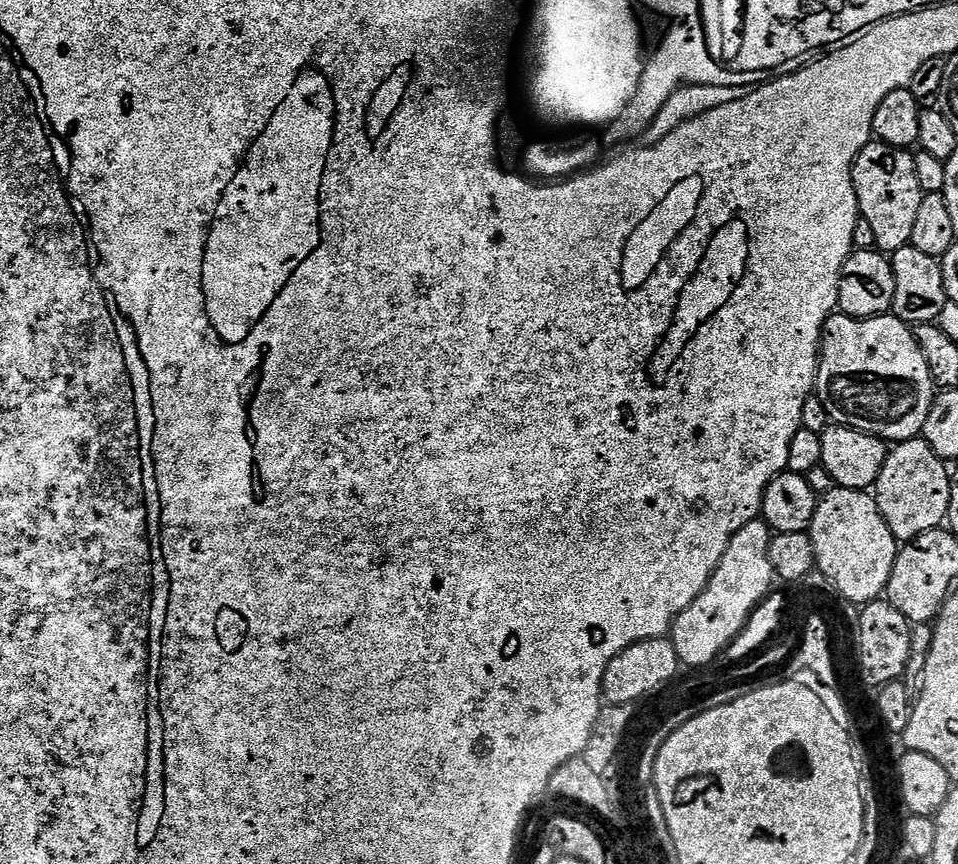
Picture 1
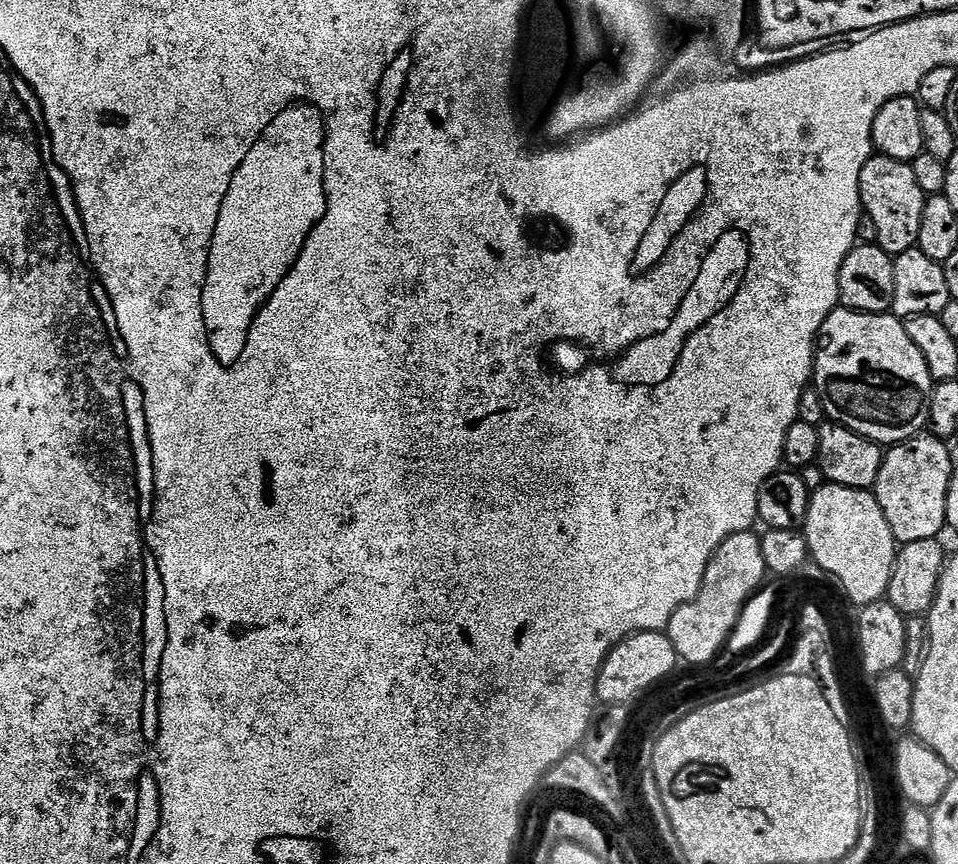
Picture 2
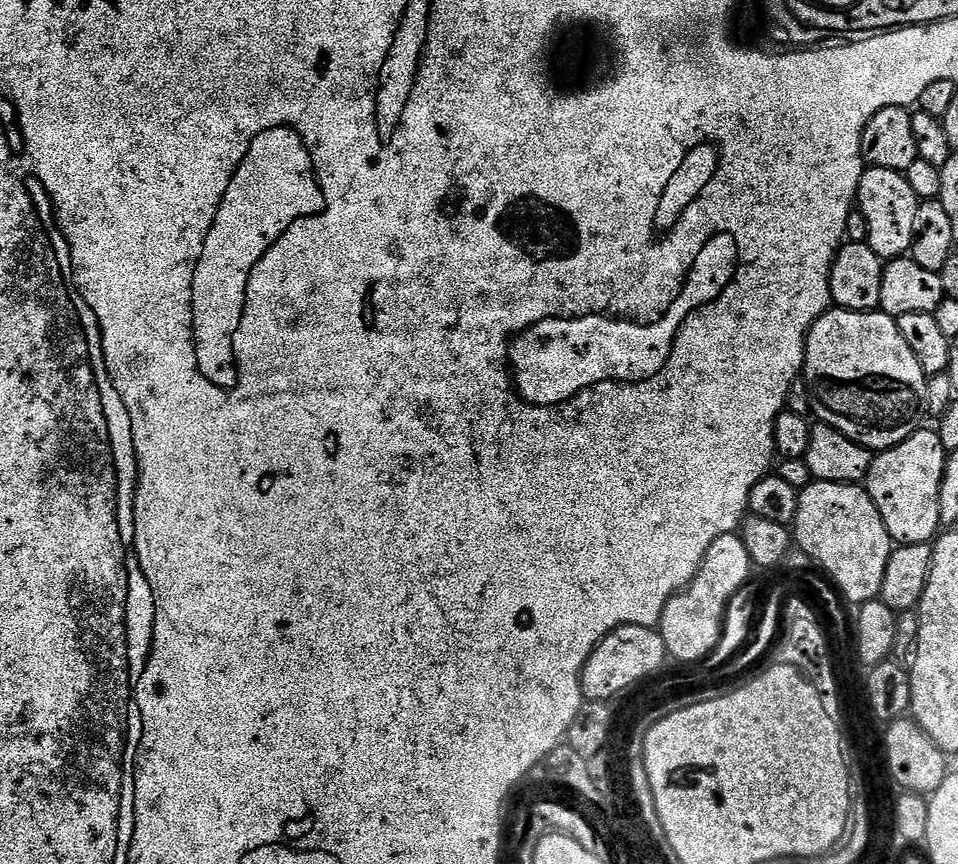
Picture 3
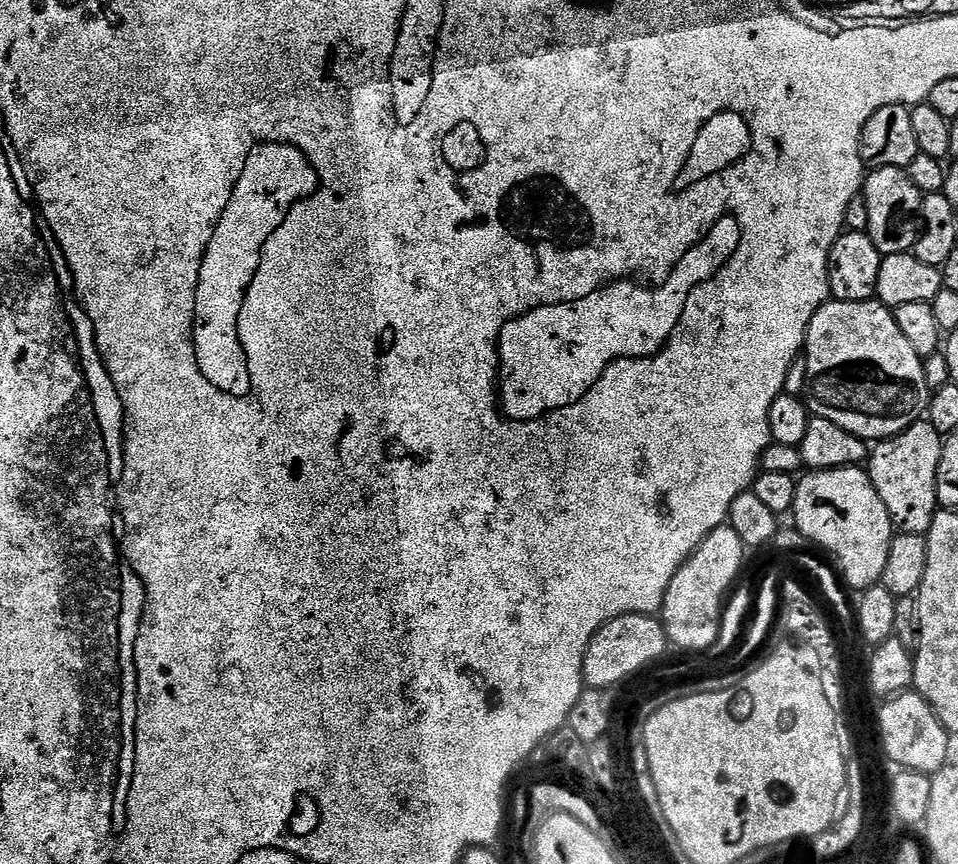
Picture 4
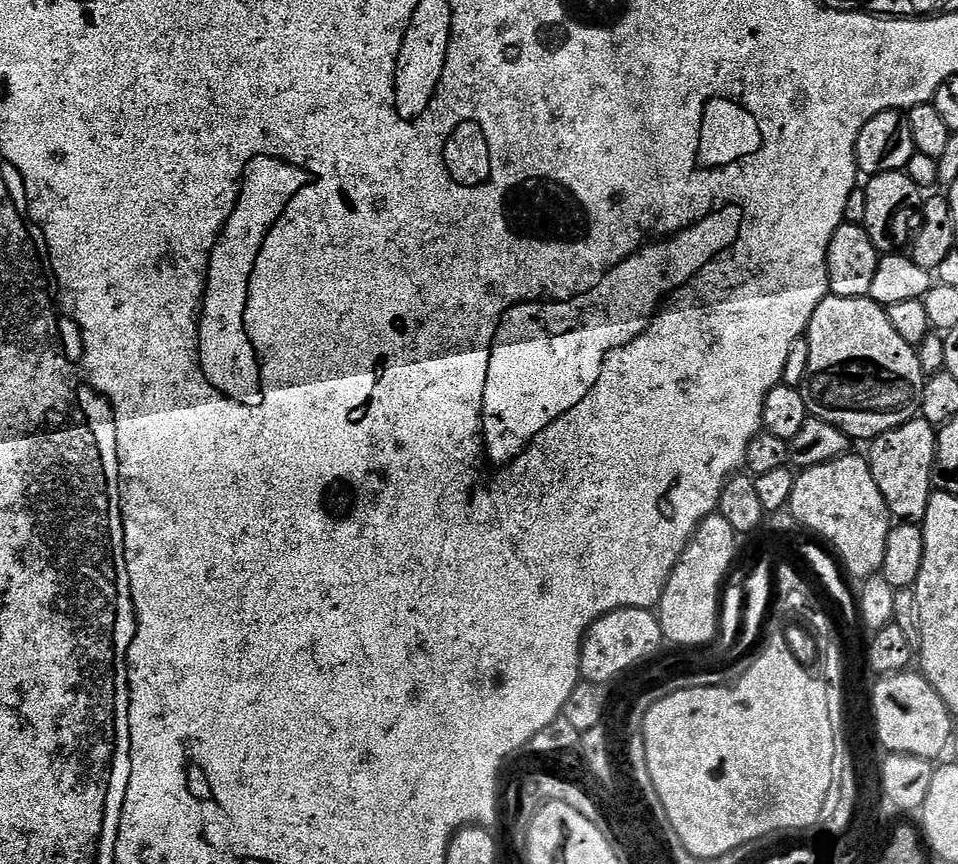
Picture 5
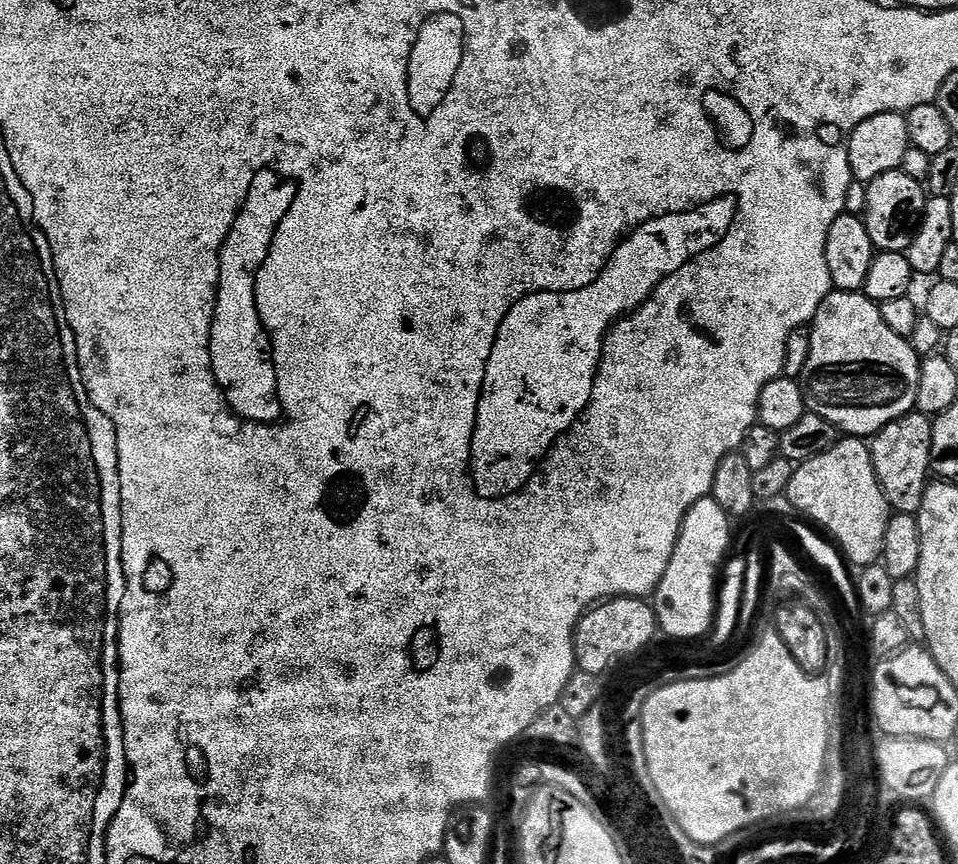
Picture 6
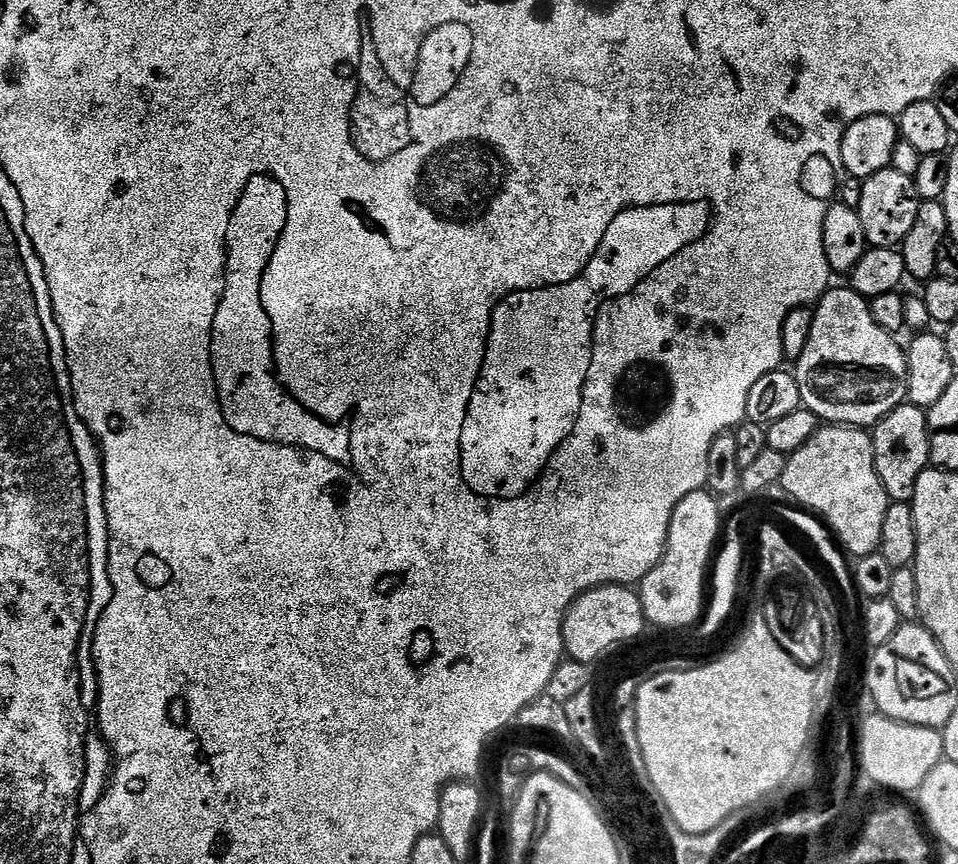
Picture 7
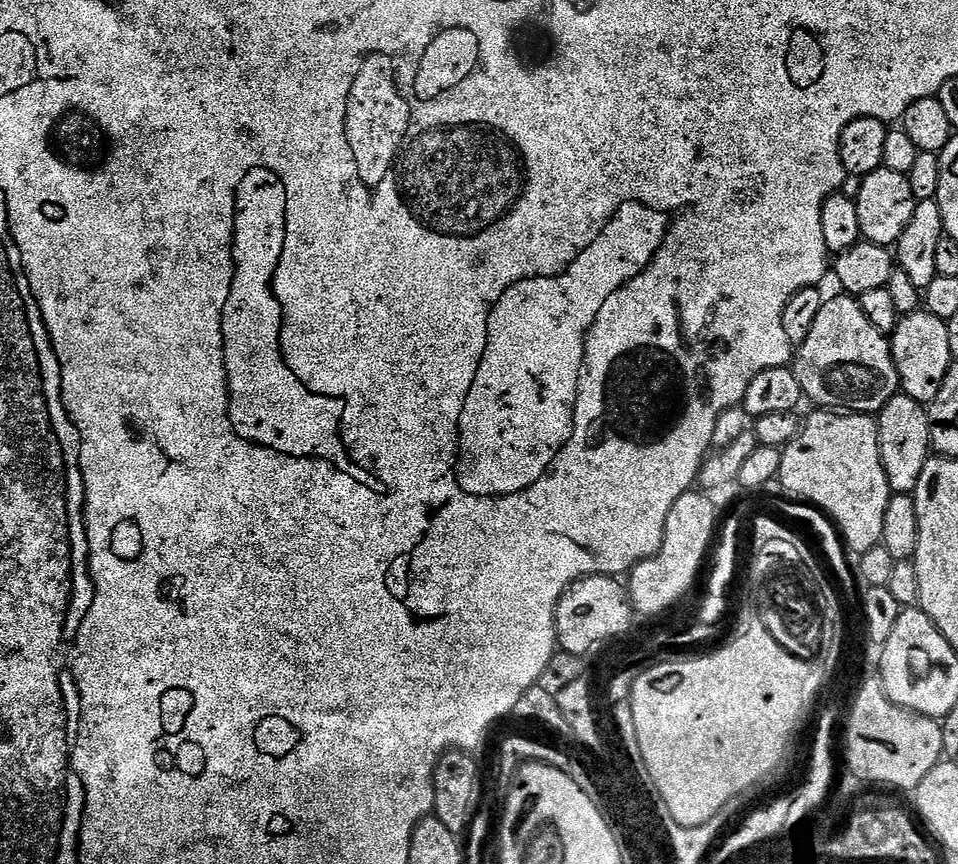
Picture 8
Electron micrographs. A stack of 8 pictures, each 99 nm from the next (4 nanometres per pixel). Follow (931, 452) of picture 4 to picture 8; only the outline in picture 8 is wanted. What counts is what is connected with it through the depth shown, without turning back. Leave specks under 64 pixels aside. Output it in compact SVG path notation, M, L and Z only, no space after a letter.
M897 394L878 414L878 423L880 457L889 486L896 494L915 493L918 478L922 478L922 470L927 466L933 451L932 427L928 421L927 407L914 398Z

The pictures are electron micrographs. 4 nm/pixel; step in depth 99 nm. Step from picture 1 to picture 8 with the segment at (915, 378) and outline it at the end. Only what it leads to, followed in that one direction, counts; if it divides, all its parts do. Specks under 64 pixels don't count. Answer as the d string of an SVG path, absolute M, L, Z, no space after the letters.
M839 294L825 299L806 342L794 352L794 371L805 397L824 410L879 414L900 392L898 370L892 361L892 345L866 318L859 299Z

